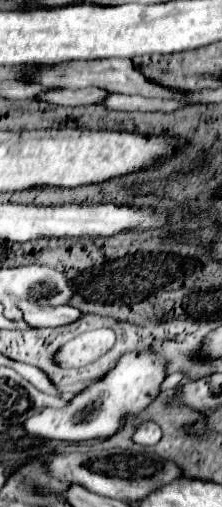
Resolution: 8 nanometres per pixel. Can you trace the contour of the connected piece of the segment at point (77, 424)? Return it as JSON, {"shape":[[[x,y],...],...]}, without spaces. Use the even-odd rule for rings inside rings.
{"shape":[[[129,352],[123,354],[115,368],[101,380],[79,392],[65,408],[53,410],[45,408],[37,416],[31,416],[25,422],[25,430],[51,438],[51,440],[67,440],[67,442],[79,442],[79,440],[91,440],[91,438],[109,438],[117,434],[121,418],[127,418],[129,414],[141,412],[159,392],[159,384],[165,380],[165,360],[153,356],[151,352]],[[73,436],[87,436],[87,438],[73,438]]]}

